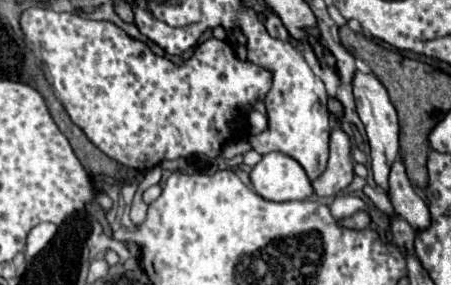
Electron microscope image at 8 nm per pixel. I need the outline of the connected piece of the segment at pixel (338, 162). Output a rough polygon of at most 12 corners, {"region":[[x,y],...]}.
{"region":[[329,96],[335,116],[325,172],[317,196],[335,196],[353,180],[351,140],[341,128],[343,104]]}

